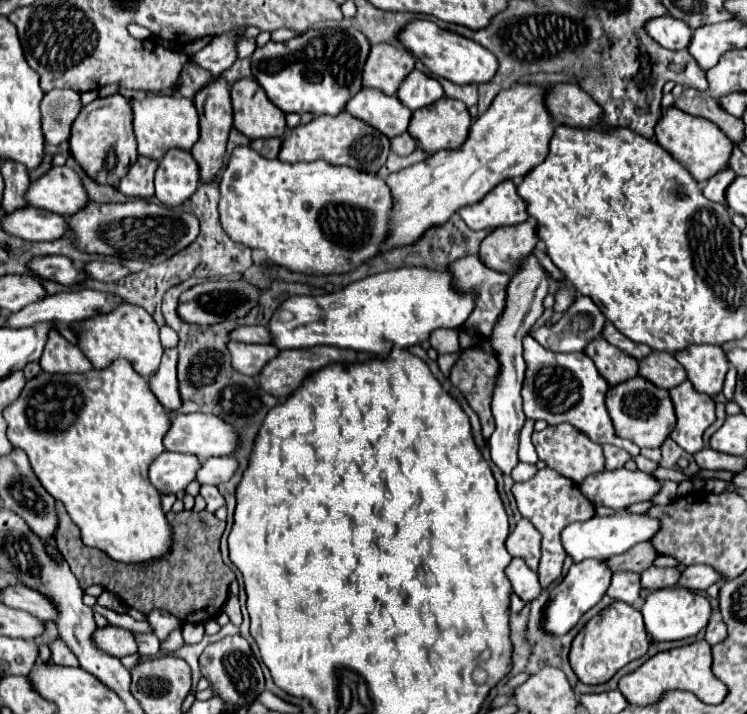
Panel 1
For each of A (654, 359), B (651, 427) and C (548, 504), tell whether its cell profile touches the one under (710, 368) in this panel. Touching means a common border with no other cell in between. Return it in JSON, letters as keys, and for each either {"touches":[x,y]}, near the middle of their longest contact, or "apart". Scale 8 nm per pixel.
{"A":{"touches":[681,365]},"B":"apart","C":"apart"}

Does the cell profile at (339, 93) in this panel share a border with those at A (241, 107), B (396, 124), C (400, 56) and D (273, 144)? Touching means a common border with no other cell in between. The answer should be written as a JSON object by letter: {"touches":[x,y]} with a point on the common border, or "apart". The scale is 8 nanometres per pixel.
{"A":{"touches":[268,97]},"B":{"touches":[352,97]},"C":{"touches":[363,65]},"D":"apart"}

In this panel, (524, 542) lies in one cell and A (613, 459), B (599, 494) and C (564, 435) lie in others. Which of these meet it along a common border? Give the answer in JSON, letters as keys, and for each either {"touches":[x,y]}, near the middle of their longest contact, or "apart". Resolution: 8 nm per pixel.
{"A":"apart","B":"apart","C":"apart"}

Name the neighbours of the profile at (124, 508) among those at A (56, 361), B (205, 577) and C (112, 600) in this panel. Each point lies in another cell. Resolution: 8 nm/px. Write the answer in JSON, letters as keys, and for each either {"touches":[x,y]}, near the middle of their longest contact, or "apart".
{"A":{"touches":[66,372]},"B":{"touches":[107,553]},"C":"apart"}

